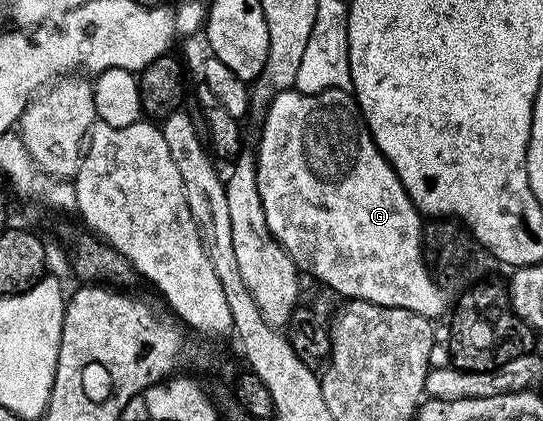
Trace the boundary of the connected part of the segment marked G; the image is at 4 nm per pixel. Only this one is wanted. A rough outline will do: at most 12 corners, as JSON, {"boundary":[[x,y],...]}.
{"boundary":[[279,91],[265,221],[344,300],[435,321],[421,215],[351,91]]}

